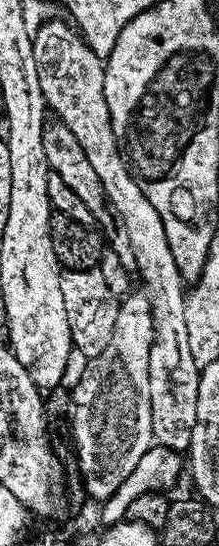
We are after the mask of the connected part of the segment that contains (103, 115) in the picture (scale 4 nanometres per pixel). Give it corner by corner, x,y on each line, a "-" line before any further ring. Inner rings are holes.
68,20
49,21
46,25
36,26
33,33
33,50
35,51
35,67
39,67
39,87
43,87
45,104
69,127
79,139
83,151
87,153
88,162
99,175
99,183
103,183
103,191
107,191
107,199
119,211
119,219
127,226
127,236
131,238
131,251
135,251
135,263
139,277
145,280
144,292
149,298
151,319
153,320
153,342
149,352
149,394
151,395
151,427
153,439
164,449
188,450
191,435
195,427
195,407
199,395
199,379
201,369
195,365
187,344
186,316
184,315
187,296
186,282
181,280
179,267
175,267
175,255
171,255
171,243
167,243
167,231
163,231
163,219
159,219
159,211
151,207
147,195
143,195
141,184
133,176
132,168
127,164
117,137
111,127
111,119
105,98
105,67
102,58
91,51
84,37

